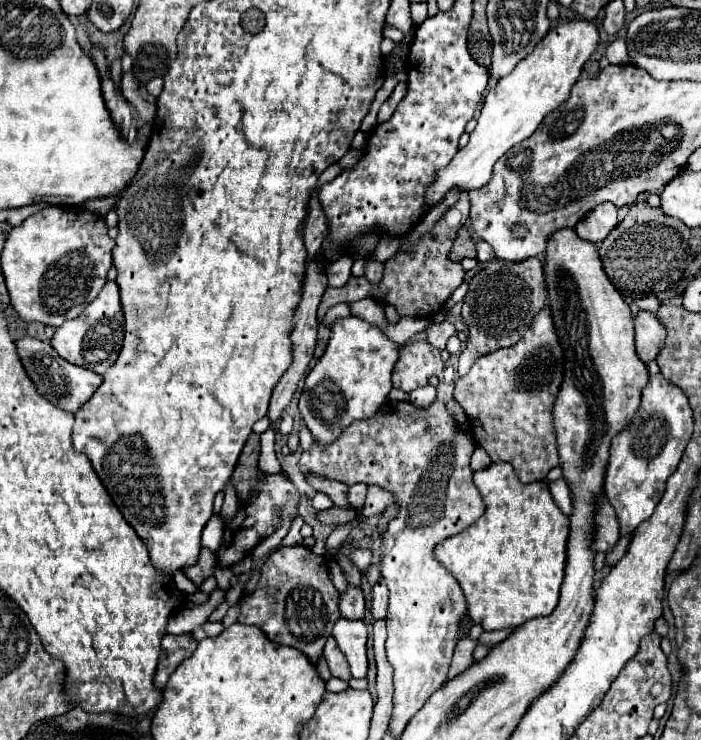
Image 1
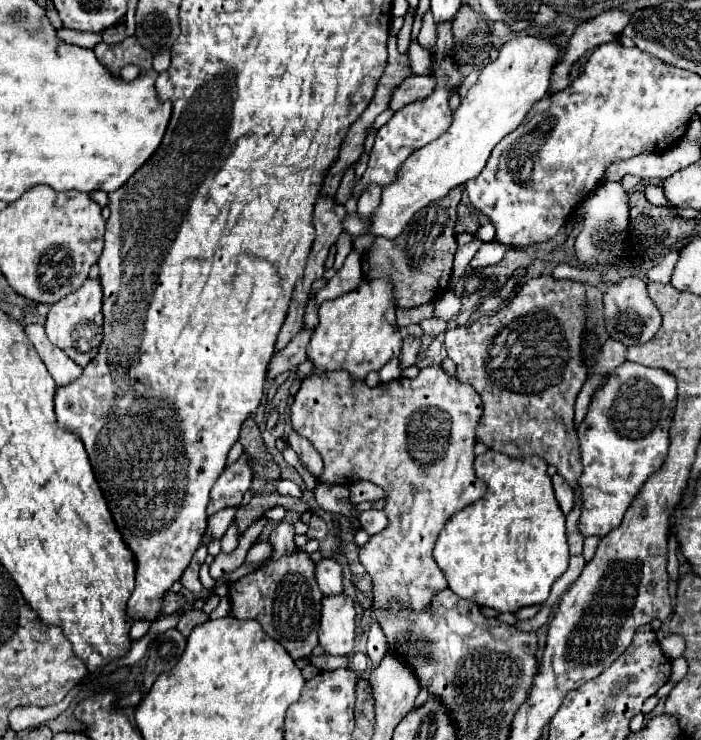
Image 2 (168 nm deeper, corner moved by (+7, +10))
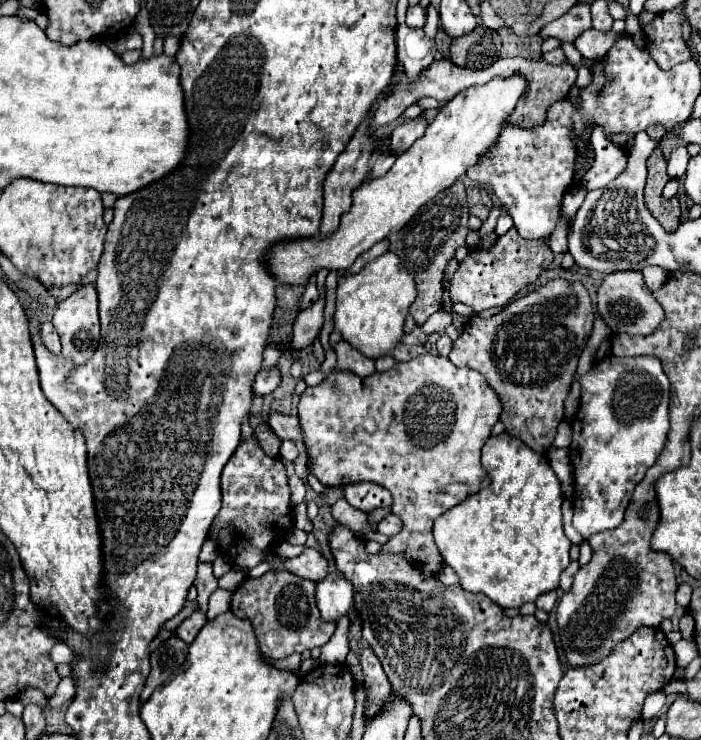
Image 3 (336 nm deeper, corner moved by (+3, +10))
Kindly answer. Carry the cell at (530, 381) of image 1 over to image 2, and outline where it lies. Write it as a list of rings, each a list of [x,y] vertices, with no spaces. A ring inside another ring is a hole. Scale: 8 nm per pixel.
[[[538,276],[524,282],[504,310],[482,316],[470,326],[446,332],[446,352],[458,366],[456,378],[470,384],[482,398],[484,412],[476,428],[476,440],[494,452],[512,458],[540,456],[558,468],[558,474],[574,490],[574,508],[566,516],[570,554],[582,554],[584,536],[578,528],[582,514],[580,444],[574,424],[574,402],[586,380],[580,356],[586,316],[582,282]]]

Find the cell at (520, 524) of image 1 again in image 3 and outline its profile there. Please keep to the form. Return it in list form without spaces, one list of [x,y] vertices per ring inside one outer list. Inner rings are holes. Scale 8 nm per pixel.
[[[506,432],[490,436],[482,448],[482,464],[492,476],[492,484],[476,496],[468,496],[442,516],[434,520],[434,540],[448,566],[460,576],[460,586],[468,592],[486,594],[502,608],[520,608],[526,602],[534,602],[540,594],[556,590],[562,570],[570,564],[570,546],[562,530],[562,490],[554,470],[544,454],[528,448],[520,438],[512,438]]]

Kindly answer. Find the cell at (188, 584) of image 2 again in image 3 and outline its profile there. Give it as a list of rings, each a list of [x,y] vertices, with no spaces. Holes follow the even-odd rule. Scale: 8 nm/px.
[[[198,564],[198,574],[194,580],[194,586],[198,590],[198,608],[200,608],[200,612],[206,612],[208,598],[218,588],[218,580],[212,574],[212,564]]]

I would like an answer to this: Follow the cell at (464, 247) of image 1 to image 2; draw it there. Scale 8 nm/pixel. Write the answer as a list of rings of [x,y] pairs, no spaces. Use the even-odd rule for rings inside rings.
[[[460,204],[458,206],[458,222],[456,222],[456,236],[462,234],[462,232],[468,232],[468,234],[474,234],[476,228],[480,228],[480,222],[478,222],[478,214],[466,206],[466,204]]]

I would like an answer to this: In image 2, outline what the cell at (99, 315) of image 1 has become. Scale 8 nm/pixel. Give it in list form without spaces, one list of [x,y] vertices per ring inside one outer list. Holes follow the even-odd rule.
[[[86,280],[78,292],[50,306],[46,318],[46,336],[54,346],[64,350],[68,358],[84,368],[98,354],[102,342],[102,324],[102,284],[100,280]]]

